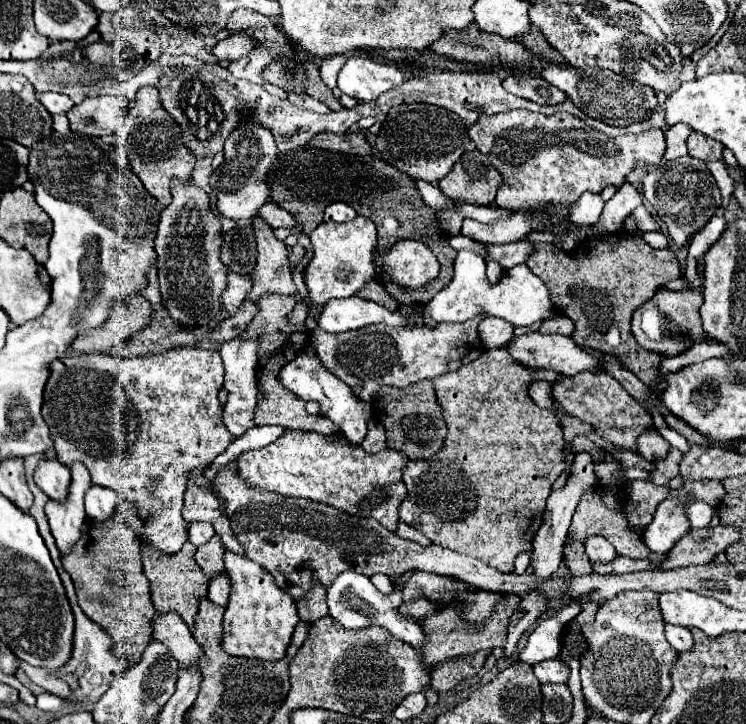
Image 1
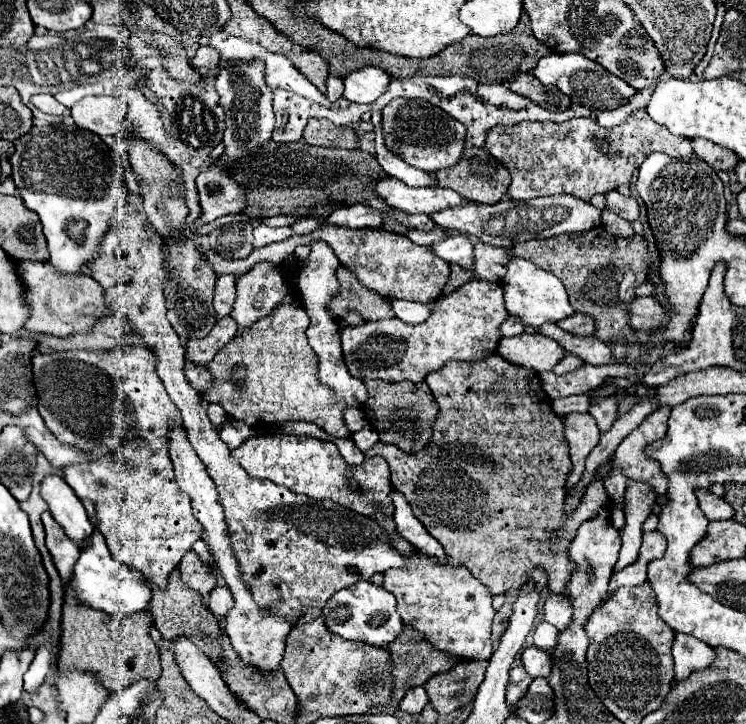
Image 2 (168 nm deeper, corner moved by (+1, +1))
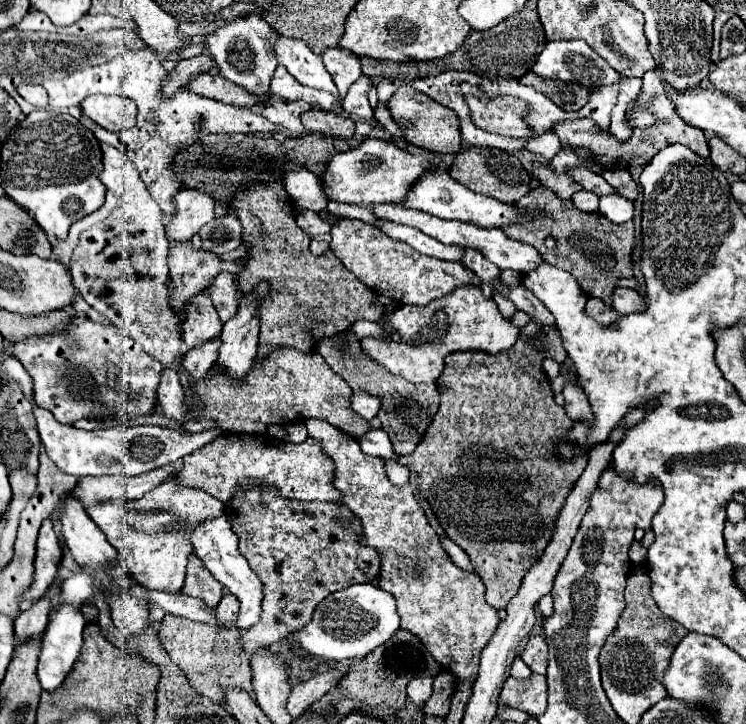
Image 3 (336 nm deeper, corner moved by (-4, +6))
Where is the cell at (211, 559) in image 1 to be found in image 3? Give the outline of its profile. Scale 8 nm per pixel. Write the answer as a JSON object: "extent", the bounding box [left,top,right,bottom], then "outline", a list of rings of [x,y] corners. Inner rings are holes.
{"extent":[181,555,223,609],"outline":[[[191,555],[181,593],[189,597],[199,597],[209,609],[215,609],[223,597],[223,585],[205,569],[205,565],[201,565],[199,557]]]}

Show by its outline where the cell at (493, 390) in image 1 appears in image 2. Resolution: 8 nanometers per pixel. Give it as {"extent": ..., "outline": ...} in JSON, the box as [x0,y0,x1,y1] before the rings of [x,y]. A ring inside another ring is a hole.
{"extent":[364,354,592,596],"outline":[[[492,354],[486,360],[478,360],[478,362],[448,362],[444,368],[436,370],[430,374],[430,380],[426,380],[426,384],[432,390],[432,396],[436,398],[440,412],[438,418],[434,422],[434,436],[432,442],[428,442],[428,446],[424,450],[420,450],[418,454],[404,454],[400,448],[396,448],[394,444],[384,444],[384,442],[376,442],[368,452],[364,452],[366,456],[384,456],[390,470],[392,470],[392,484],[394,490],[402,492],[404,498],[408,500],[414,516],[424,524],[424,528],[444,546],[446,554],[456,558],[462,566],[466,566],[474,578],[478,578],[484,586],[488,586],[488,590],[496,596],[496,594],[504,594],[510,588],[520,588],[526,582],[528,570],[542,566],[548,572],[548,586],[554,594],[564,594],[564,590],[568,588],[568,582],[572,580],[572,576],[576,574],[576,570],[556,570],[562,556],[566,556],[568,552],[568,542],[572,540],[572,536],[576,534],[578,526],[586,520],[592,518],[592,514],[584,514],[584,512],[564,512],[564,482],[568,476],[568,470],[572,468],[570,464],[570,448],[568,448],[568,440],[564,436],[564,422],[558,414],[554,414],[552,406],[550,406],[550,398],[546,396],[546,392],[540,386],[540,378],[538,372],[534,370],[526,370],[520,366],[514,366],[510,362],[506,362],[504,358],[500,358],[498,354]]]}

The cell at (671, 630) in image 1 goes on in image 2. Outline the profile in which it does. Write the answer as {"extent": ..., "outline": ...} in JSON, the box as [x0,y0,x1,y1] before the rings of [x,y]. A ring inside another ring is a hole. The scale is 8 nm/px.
{"extent":[672,634,714,680],"outline":[[[674,634],[672,654],[674,654],[676,680],[684,680],[688,674],[710,666],[714,660],[712,646],[700,642],[698,638],[692,638],[688,634]]]}

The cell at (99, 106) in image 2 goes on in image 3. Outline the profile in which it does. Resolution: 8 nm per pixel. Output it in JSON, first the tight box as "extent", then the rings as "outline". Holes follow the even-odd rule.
{"extent":[81,95,137,131],"outline":[[[91,95],[83,99],[81,109],[87,117],[107,131],[125,131],[135,125],[137,107],[127,97],[117,95]]]}

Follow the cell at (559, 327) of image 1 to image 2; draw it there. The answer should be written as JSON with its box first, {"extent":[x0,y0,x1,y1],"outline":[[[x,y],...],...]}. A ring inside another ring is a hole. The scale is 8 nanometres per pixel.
{"extent":[558,314,594,336],"outline":[[[572,314],[564,320],[558,322],[558,326],[564,330],[564,332],[572,332],[576,336],[590,336],[594,332],[594,320],[590,316],[584,316],[584,314]]]}

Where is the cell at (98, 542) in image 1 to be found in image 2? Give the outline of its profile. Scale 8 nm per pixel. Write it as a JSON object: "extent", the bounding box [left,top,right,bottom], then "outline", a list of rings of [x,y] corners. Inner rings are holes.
{"extent":[60,588,160,690],"outline":[[[72,588],[66,590],[64,610],[62,610],[62,642],[60,642],[60,670],[64,668],[84,668],[96,672],[102,684],[110,690],[124,690],[140,678],[158,680],[160,676],[160,654],[154,640],[148,636],[152,628],[150,612],[136,612],[124,618],[108,616],[108,612],[92,610],[90,606],[80,606]]]}

